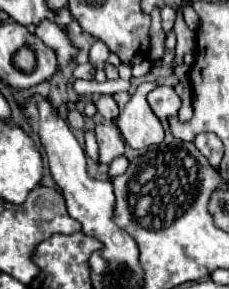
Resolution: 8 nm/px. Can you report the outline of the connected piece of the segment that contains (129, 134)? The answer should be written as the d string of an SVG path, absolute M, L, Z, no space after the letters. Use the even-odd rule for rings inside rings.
M142 83L132 99L126 103L124 111L118 115L116 125L124 137L124 141L132 149L150 147L164 141L164 127L160 119L150 109L146 95L156 87L158 83Z

